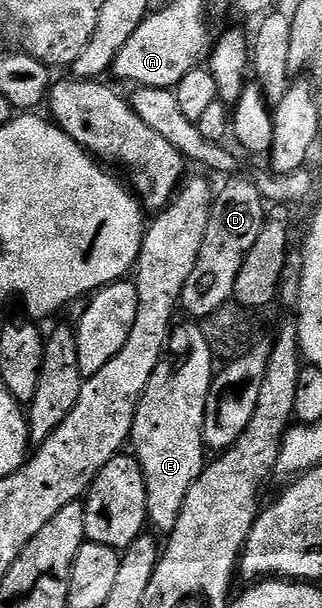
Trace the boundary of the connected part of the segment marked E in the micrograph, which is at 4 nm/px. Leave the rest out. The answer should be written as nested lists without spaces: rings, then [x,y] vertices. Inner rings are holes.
[[[194,321],[185,322],[179,322],[171,330],[166,351],[140,397],[129,437],[132,447],[134,443],[132,454],[144,473],[149,526],[155,527],[155,532],[163,531],[166,537],[176,529],[180,509],[184,509],[184,497],[188,497],[188,489],[192,489],[196,477],[200,477],[208,462],[208,448],[202,442],[202,430],[208,393],[216,374],[216,357],[210,352],[201,326]]]

